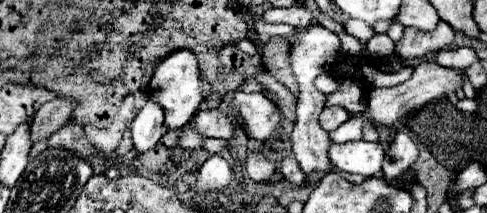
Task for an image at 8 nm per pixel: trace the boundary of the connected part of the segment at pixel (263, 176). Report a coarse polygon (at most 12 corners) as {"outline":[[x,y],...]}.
{"outline":[[249,152],[245,170],[255,182],[265,182],[275,166],[261,154]]}

